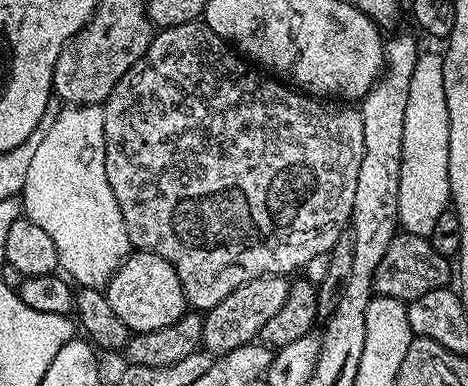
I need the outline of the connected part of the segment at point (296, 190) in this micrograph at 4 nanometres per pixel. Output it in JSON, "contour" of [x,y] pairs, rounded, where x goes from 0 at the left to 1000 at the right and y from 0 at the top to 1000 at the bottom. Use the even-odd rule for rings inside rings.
{"contour":[[[427,54],[357,67],[342,83],[329,85],[327,111],[314,124],[310,142],[252,207],[246,228],[233,241],[233,251],[224,256],[220,282],[224,288],[229,477],[237,477],[237,497],[254,528],[254,549],[263,560],[263,580],[271,591],[278,640],[348,663],[348,674],[357,674],[365,684],[365,694],[374,694],[374,705],[382,715],[382,736],[391,736],[397,785],[415,806],[436,808],[438,837],[434,839],[429,894],[447,917],[470,922],[543,883],[556,868],[562,839],[571,839],[571,829],[579,829],[579,819],[588,819],[588,808],[596,808],[596,798],[605,793],[605,777],[613,777],[618,754],[620,723],[615,718],[566,718],[573,710],[620,707],[618,712],[624,712],[652,692],[656,674],[684,658],[701,658],[703,645],[716,632],[716,622],[724,622],[724,611],[739,604],[741,588],[748,583],[759,528],[759,477],[767,477],[767,425],[776,425],[776,311],[769,282],[754,269],[679,259],[675,251],[637,238],[581,199],[551,187],[489,111],[479,109],[466,88],[451,83],[444,67]],[[485,461],[489,466],[524,466],[524,477],[506,477],[511,492],[506,497],[498,492],[498,503],[494,503],[498,513],[506,513],[502,518],[506,528],[481,528],[481,487],[494,482],[489,472],[481,472]],[[622,539],[626,544],[639,539],[630,575],[622,575],[618,554],[613,554],[613,549],[622,549]],[[562,606],[596,606],[600,622],[558,627]]]}

